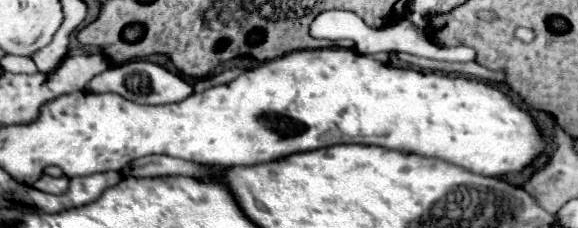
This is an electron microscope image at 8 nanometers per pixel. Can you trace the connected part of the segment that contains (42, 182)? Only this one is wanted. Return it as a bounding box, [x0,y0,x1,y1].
[36,175,70,195]

